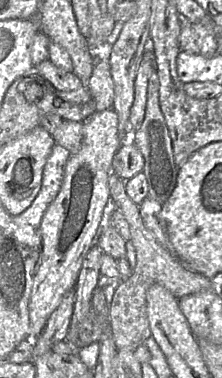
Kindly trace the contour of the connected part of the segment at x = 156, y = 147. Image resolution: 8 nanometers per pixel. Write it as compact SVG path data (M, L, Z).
M157 69L151 73L148 81L145 116L141 126L131 133L130 140L137 146L144 158L143 173L148 182L148 196L160 204L164 204L173 192L178 175L178 167L174 161L172 141L159 102L160 81Z

